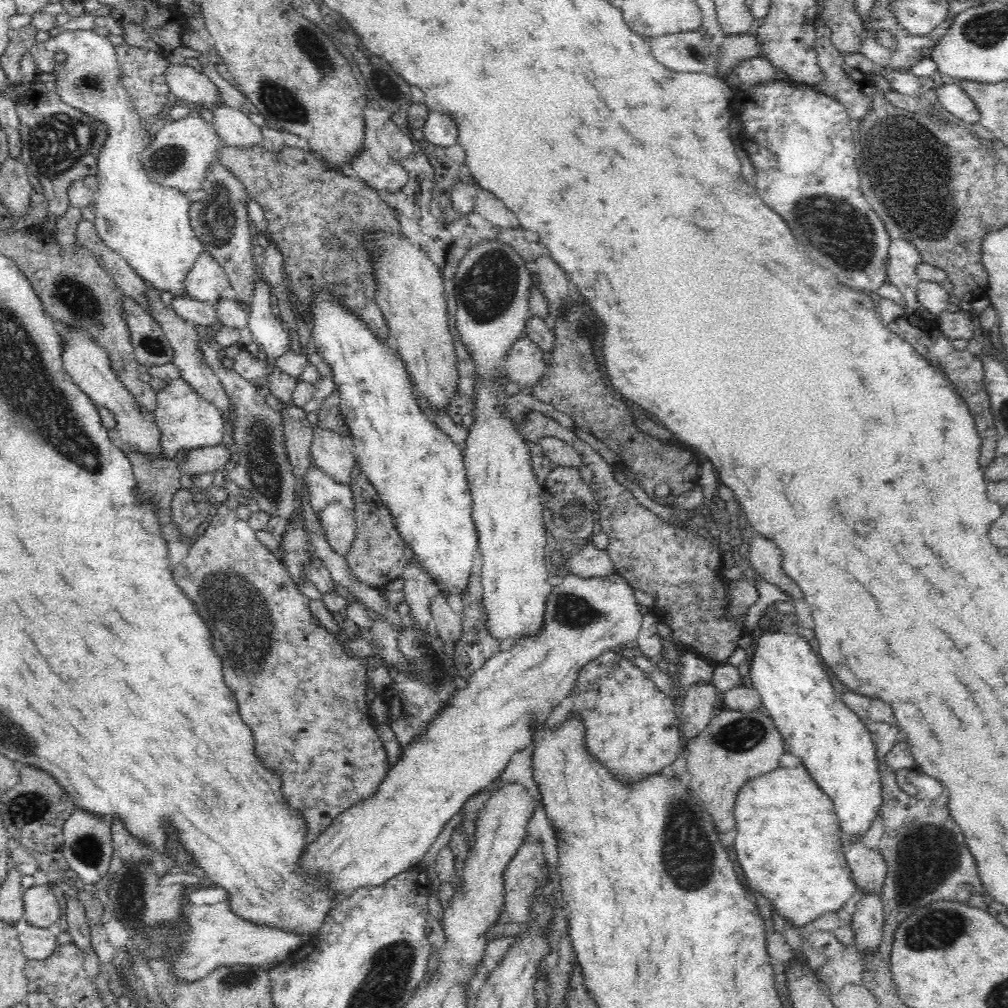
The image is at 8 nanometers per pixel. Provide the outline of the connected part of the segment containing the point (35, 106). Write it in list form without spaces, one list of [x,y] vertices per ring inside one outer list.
[[[38,72],[35,75],[28,92],[17,103],[17,113],[21,122],[19,128],[21,132],[21,162],[26,164],[26,173],[32,180],[43,187],[44,196],[48,201],[48,214],[59,219],[71,205],[71,202],[68,202],[71,184],[97,173],[98,154],[109,136],[108,127],[62,101],[57,94],[57,77],[50,73]]]

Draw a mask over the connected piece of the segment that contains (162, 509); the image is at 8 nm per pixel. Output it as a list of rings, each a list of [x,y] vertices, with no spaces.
[[[127,443],[121,448],[133,467],[141,499],[153,500],[153,506],[157,508],[158,521],[162,522],[162,525],[169,524],[171,503],[174,494],[181,488],[180,476],[183,474],[172,459],[164,460],[164,456],[152,457],[151,454],[136,452]]]

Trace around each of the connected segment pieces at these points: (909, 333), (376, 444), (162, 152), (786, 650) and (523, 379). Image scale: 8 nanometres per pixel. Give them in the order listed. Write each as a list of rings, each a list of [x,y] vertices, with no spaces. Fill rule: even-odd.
[[[913,311],[894,318],[892,322],[887,324],[887,327],[892,332],[899,334],[906,342],[909,342],[923,357],[936,364],[950,379],[950,382],[953,382],[957,393],[966,401],[970,413],[976,419],[975,423],[978,425],[978,431],[981,435],[979,463],[984,470],[996,456],[997,437],[993,414],[990,412],[989,394],[985,387],[983,362],[968,349],[954,349],[952,340],[948,339],[933,320],[930,321],[920,315],[915,315]]]
[[[318,292],[313,298],[310,340],[331,370],[330,378],[340,395],[338,409],[345,418],[356,448],[357,464],[386,504],[399,537],[414,550],[419,565],[428,577],[432,576],[442,586],[456,586],[464,590],[474,566],[479,537],[473,520],[473,499],[460,446],[420,409],[416,392],[413,391],[413,381],[397,349],[383,344],[358,316],[350,309],[343,308],[330,292]]]
[[[192,109],[188,116],[171,120],[156,133],[153,141],[144,149],[140,161],[152,181],[177,188],[188,195],[202,188],[207,171],[216,162],[220,148],[224,146],[225,142],[219,137],[215,125]]]
[[[770,625],[764,626],[763,629],[764,633],[756,644],[749,669],[753,687],[761,696],[761,704],[766,708],[767,714],[781,732],[788,752],[802,758],[811,778],[814,778],[816,784],[834,801],[842,832],[851,836],[851,840],[859,840],[870,828],[883,802],[882,778],[878,772],[877,752],[870,731],[847,704],[836,698],[834,686],[820,663],[821,659],[810,650],[810,643],[806,638],[799,633],[785,634],[770,630]]]
[[[530,337],[518,339],[503,359],[504,374],[512,384],[527,390],[543,378],[546,364],[544,351]]]

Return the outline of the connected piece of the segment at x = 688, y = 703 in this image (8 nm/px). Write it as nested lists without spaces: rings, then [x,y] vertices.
[[[711,680],[692,682],[685,689],[680,702],[684,740],[690,740],[702,732],[712,720],[712,708],[716,702],[717,688]]]

